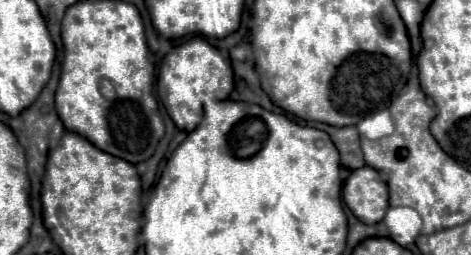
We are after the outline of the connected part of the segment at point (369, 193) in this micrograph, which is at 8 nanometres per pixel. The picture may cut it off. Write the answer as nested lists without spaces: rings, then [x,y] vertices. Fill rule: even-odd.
[[[372,167],[352,171],[342,191],[348,209],[368,225],[380,223],[388,211],[388,187],[380,173]]]

